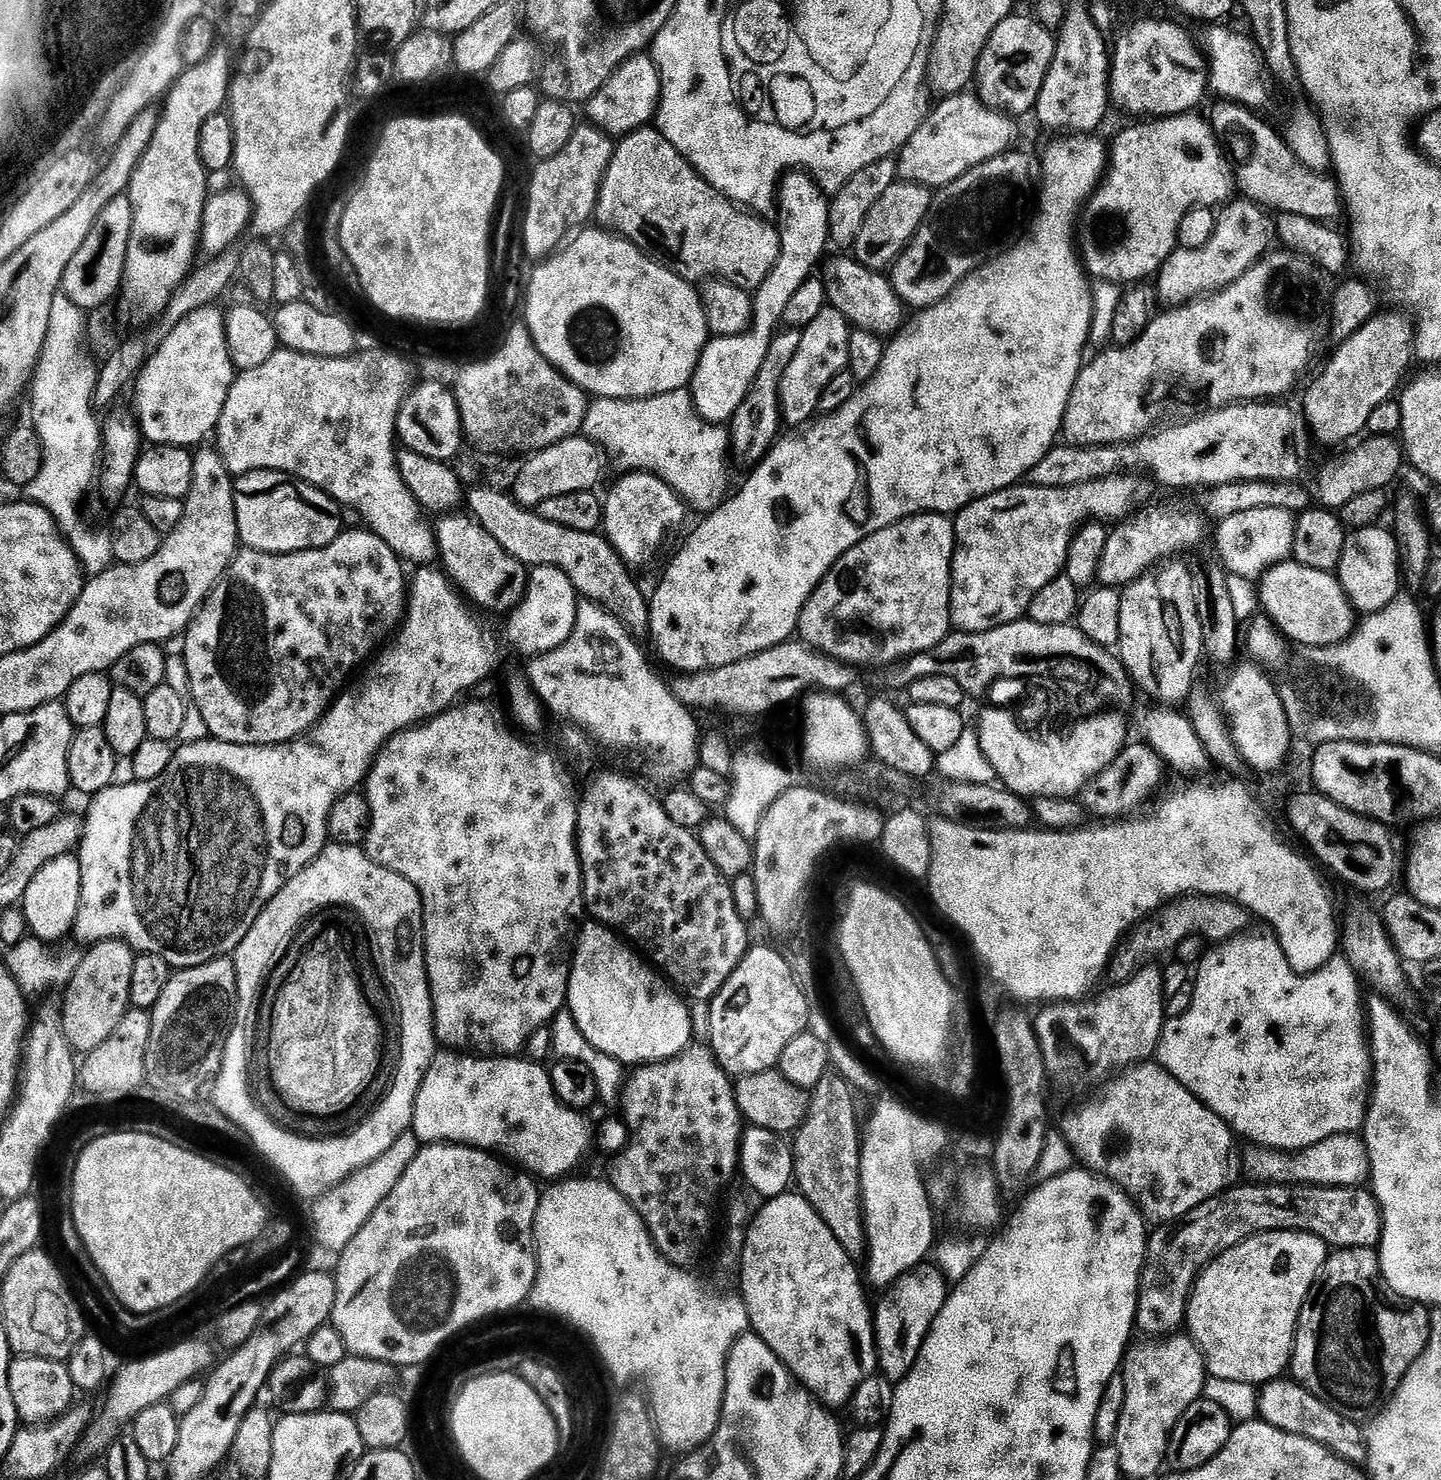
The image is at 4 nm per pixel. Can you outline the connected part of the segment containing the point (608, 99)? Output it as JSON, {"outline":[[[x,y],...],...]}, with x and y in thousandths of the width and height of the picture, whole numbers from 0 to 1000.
{"outline":[[[448,35],[441,36],[431,43],[421,58],[407,68],[407,80],[412,84],[426,93],[432,93],[450,84],[458,71],[459,51],[455,40]]]}

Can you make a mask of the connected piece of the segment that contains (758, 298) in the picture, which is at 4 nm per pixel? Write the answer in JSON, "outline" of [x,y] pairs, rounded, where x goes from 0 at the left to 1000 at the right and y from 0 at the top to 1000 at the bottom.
{"outline":[[[548,114],[542,118],[539,125],[539,140],[541,143],[540,153],[541,155],[541,172],[540,177],[535,181],[534,185],[524,195],[523,199],[522,220],[518,224],[514,226],[500,227],[492,229],[489,232],[488,239],[486,241],[485,247],[483,248],[480,254],[479,264],[480,270],[482,272],[483,277],[489,284],[494,286],[502,286],[507,284],[512,274],[517,270],[520,261],[525,255],[526,250],[528,249],[529,245],[531,244],[532,238],[534,236],[534,231],[538,226],[540,220],[542,218],[543,211],[550,203],[552,197],[556,193],[563,187],[564,184],[563,178],[567,178],[571,174],[571,169],[576,165],[577,154],[575,153],[575,133],[568,125],[563,117],[557,114]]]}

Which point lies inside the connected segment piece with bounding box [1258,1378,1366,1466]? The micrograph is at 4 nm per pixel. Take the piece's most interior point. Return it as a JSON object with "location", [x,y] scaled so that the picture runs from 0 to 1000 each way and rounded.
{"location":[892,949]}

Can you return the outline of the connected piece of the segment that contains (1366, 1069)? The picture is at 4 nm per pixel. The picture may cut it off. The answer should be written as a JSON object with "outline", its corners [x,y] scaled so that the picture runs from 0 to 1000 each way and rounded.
{"outline":[[[861,630],[836,643],[835,648],[829,657],[829,674],[826,677],[826,682],[808,691],[802,707],[802,716],[815,728],[817,728],[817,731],[820,731],[823,736],[826,736],[838,749],[842,750],[842,753],[848,755],[858,768],[864,768],[870,774],[885,776],[887,778],[902,778],[924,768],[943,766],[947,761],[953,720],[951,703],[948,699],[948,684],[945,680],[945,676],[944,678],[944,669],[941,666],[942,660],[935,649],[925,647],[915,655],[906,657],[899,657],[895,653],[888,635],[885,632],[877,630]]]}

